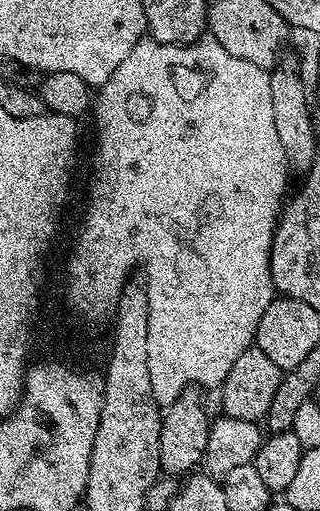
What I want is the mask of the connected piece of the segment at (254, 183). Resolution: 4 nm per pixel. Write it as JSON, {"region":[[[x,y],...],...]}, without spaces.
{"region":[[[144,37],[135,45],[132,53],[128,53],[128,57],[124,57],[124,61],[120,61],[119,67],[116,68],[116,73],[112,73],[112,77],[108,77],[108,81],[97,92],[96,98],[92,103],[93,115],[94,127],[98,130],[98,144],[94,147],[94,180],[88,183],[88,188],[94,192],[93,207],[90,207],[89,222],[86,223],[85,234],[82,235],[81,242],[78,245],[77,255],[74,255],[73,266],[70,267],[70,291],[73,291],[73,298],[78,303],[82,303],[82,307],[98,307],[98,311],[102,311],[102,307],[110,307],[110,303],[118,301],[126,284],[131,282],[133,275],[130,274],[133,273],[134,267],[143,263],[146,266],[144,286],[148,297],[148,313],[144,317],[144,330],[145,335],[148,337],[147,363],[154,363],[154,384],[151,387],[156,393],[157,402],[162,405],[169,405],[177,399],[178,394],[184,388],[191,385],[197,385],[202,389],[207,389],[206,387],[221,388],[222,382],[226,380],[232,365],[236,361],[236,357],[240,357],[240,353],[247,351],[254,343],[254,334],[260,325],[260,317],[264,313],[264,309],[268,309],[270,302],[276,298],[272,273],[270,272],[270,246],[274,240],[274,228],[278,225],[278,216],[284,206],[284,196],[287,194],[286,171],[288,172],[288,164],[284,145],[280,145],[280,137],[276,137],[276,124],[272,117],[270,71],[260,65],[252,65],[252,61],[240,61],[240,57],[232,57],[232,53],[228,53],[223,49],[213,37],[195,39],[194,42],[185,45],[181,43],[157,43],[152,38]]]}

